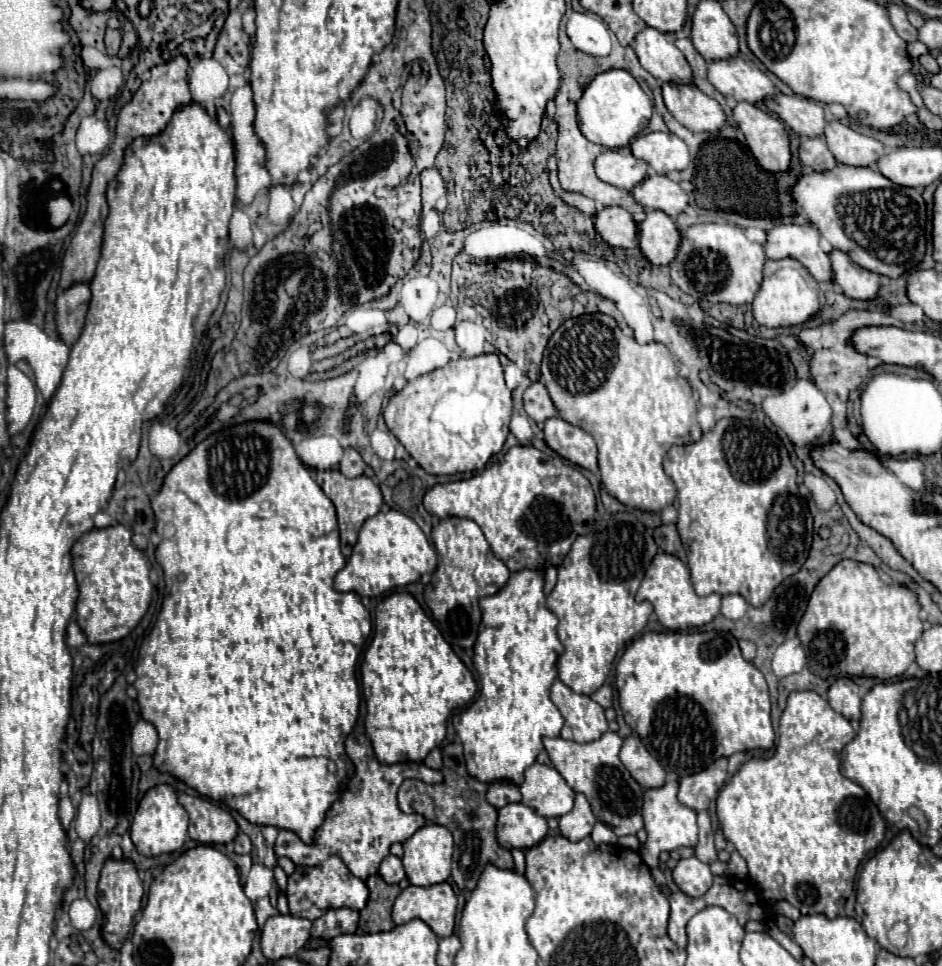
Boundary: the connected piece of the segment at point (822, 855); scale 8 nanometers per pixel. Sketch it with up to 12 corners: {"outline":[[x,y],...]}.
{"outline":[[794,690],[716,814],[768,904],[832,918],[886,830]]}

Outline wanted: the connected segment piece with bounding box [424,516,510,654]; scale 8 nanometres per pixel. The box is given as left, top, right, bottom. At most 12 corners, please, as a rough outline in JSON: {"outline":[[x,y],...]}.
{"outline":[[480,526],[432,528],[440,564],[424,600],[446,642],[468,654],[478,600],[510,578]]}

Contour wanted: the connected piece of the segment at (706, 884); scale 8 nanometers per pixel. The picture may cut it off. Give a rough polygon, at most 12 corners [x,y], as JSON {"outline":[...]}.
{"outline":[[684,858],[672,872],[676,886],[692,896],[712,886],[710,864]]}

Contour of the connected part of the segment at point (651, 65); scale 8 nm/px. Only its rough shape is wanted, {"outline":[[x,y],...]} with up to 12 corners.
{"outline":[[646,28],[632,44],[654,78],[692,84],[692,68],[676,44]]}

